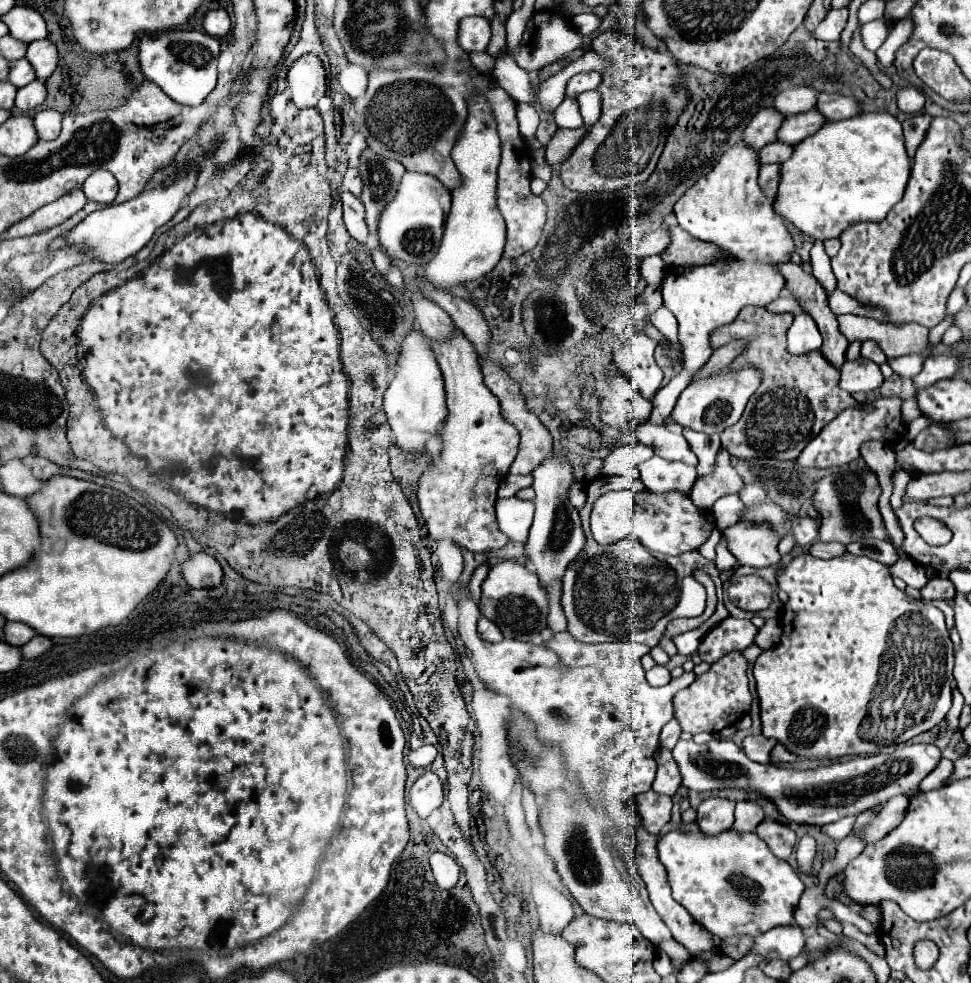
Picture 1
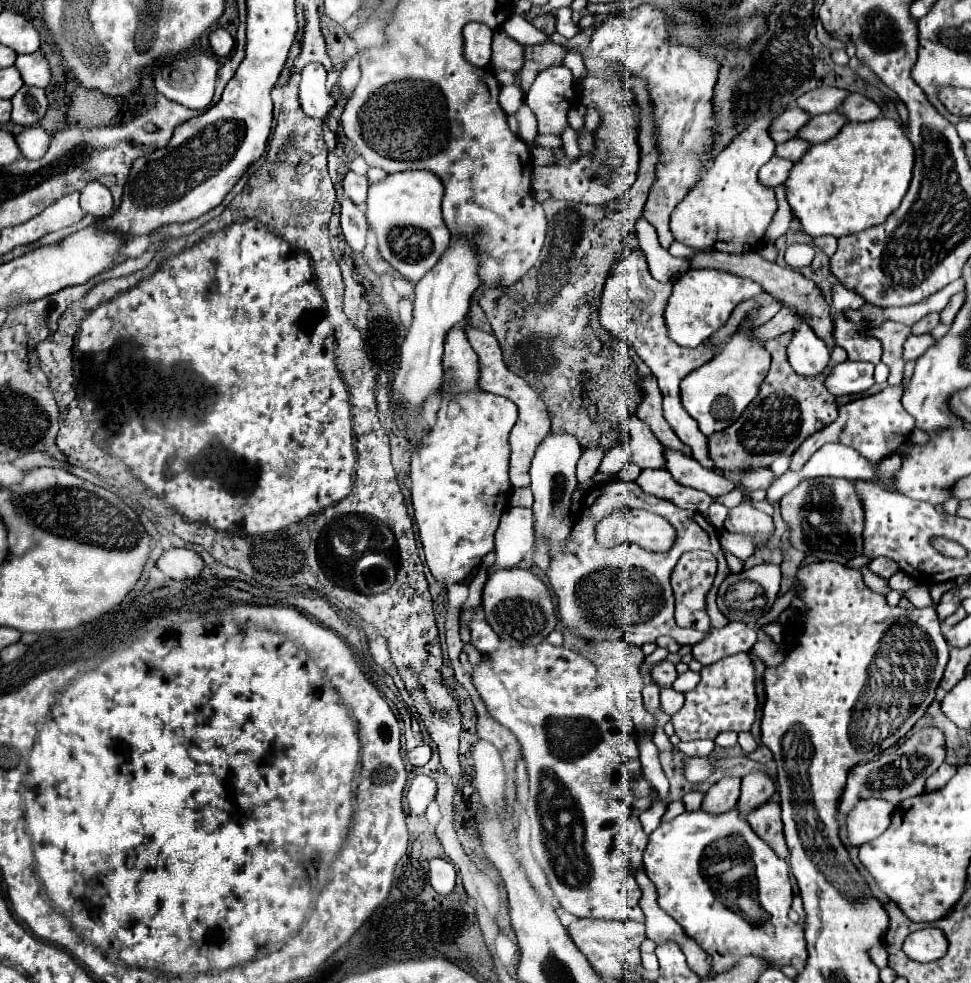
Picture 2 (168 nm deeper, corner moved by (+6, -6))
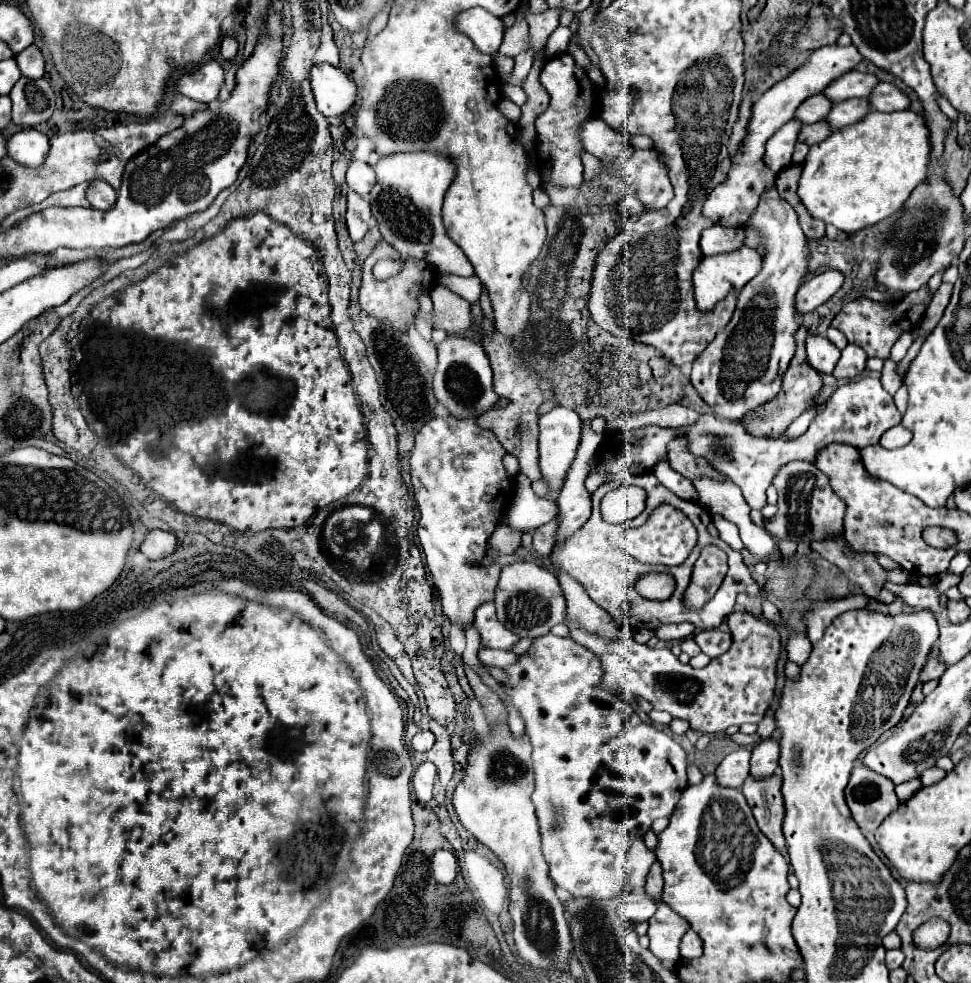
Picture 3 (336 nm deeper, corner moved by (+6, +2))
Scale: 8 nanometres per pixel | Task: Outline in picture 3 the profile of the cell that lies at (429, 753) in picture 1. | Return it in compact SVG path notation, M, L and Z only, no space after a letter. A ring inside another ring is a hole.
M430 730L418 732L418 734L412 738L412 750L414 750L414 752L428 752L432 746L434 746L434 734L432 734Z

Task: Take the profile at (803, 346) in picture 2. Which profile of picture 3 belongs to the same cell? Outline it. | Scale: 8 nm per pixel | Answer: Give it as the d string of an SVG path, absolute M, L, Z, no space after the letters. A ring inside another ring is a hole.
M808 334L808 338L806 338L806 362L814 370L818 370L822 374L832 374L838 358L840 358L840 350L834 348L828 338Z

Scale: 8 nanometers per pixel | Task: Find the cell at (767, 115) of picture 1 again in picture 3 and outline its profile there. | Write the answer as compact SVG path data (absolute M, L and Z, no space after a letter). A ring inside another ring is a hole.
M814 94L812 98L804 100L798 106L794 120L798 120L800 124L814 124L814 122L826 118L830 108L832 108L832 102L828 102L828 98L824 98L822 94Z

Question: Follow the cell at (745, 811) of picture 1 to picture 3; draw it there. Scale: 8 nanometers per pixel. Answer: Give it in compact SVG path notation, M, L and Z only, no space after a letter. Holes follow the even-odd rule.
M762 740L750 758L750 776L752 778L768 778L778 768L778 742L776 740Z

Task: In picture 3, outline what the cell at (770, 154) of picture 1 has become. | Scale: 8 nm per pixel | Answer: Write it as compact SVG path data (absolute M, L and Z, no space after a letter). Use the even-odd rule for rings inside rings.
M820 120L820 122L812 124L812 126L802 126L802 130L798 134L798 142L804 142L804 144L812 146L812 144L822 142L828 134L830 134L830 126Z

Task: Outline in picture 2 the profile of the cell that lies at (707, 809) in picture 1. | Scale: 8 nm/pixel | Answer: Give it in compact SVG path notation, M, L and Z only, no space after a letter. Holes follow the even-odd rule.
M722 778L704 796L702 808L708 812L724 812L732 810L740 798L740 778Z

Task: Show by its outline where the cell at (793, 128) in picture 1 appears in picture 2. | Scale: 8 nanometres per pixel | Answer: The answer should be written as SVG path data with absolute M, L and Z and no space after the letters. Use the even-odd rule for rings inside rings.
M828 112L828 114L812 116L812 120L804 126L804 130L800 130L798 136L812 142L812 144L820 144L820 142L834 138L846 122L848 120L840 112Z

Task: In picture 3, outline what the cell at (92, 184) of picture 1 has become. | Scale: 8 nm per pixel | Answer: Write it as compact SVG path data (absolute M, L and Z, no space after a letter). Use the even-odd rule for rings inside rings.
M96 180L96 182L90 182L90 186L86 190L86 198L88 198L92 208L108 210L116 202L116 192L114 192L114 188L108 182Z

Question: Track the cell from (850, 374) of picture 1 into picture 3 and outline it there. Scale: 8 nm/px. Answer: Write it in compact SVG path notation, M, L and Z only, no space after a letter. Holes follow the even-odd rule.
M848 344L842 350L842 358L838 360L832 376L834 378L856 378L866 370L866 360L868 360L868 356L864 354L864 350L860 346Z

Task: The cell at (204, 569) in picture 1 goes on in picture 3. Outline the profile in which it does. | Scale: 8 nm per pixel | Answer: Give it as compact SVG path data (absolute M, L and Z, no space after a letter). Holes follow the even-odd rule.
M152 530L146 534L146 540L142 542L140 550L150 558L150 560L162 560L170 554L174 554L178 548L178 540L172 532L162 532L162 530Z

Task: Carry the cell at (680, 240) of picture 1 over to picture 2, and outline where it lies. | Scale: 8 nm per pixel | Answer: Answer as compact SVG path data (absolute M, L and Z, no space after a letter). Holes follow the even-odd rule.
M708 250L708 252L700 252L696 256L690 258L692 268L716 268L716 270L724 270L724 272L732 272L736 276L746 276L756 280L766 292L770 292L774 298L778 298L784 306L796 308L804 318L810 320L816 336L820 336L824 342L828 342L832 338L832 318L830 318L830 310L828 304L822 298L822 292L818 290L818 286L804 278L798 270L794 268L780 268L774 262L764 260L758 252L746 252L746 254L726 254L726 252L716 252L716 250Z

